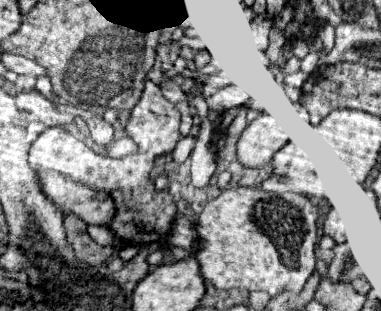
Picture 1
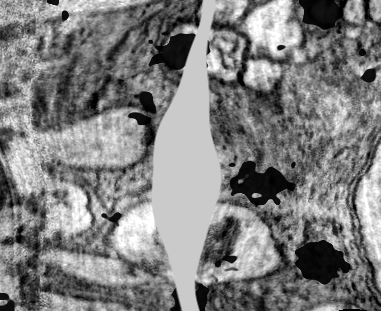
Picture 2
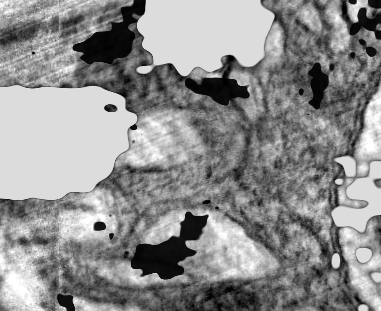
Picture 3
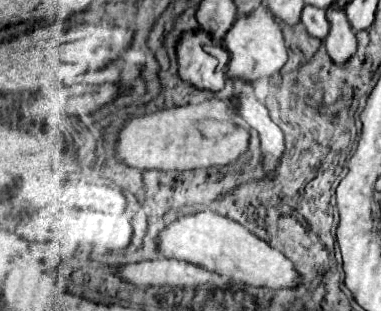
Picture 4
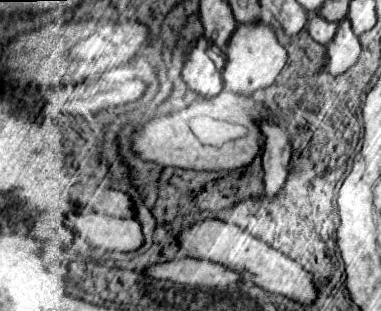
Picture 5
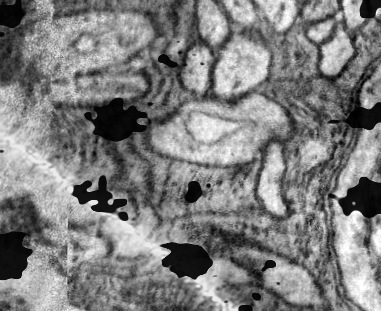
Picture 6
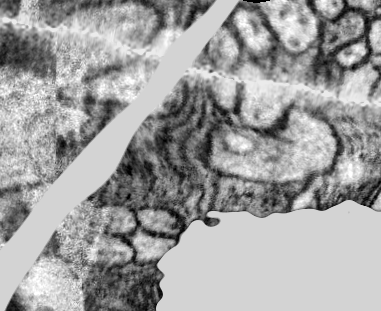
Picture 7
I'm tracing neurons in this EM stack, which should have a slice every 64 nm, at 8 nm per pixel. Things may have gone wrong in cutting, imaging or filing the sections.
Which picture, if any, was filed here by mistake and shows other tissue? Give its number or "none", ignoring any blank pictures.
1

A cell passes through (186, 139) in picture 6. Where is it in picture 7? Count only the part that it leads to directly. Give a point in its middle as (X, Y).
(306, 149)

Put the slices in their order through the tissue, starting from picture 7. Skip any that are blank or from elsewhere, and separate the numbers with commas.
7, 6, 5, 4, 3, 2

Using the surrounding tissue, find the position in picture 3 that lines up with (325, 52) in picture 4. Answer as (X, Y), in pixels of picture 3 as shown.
(325, 52)

